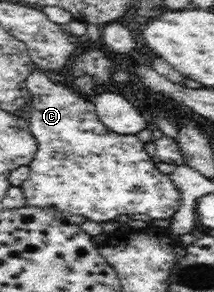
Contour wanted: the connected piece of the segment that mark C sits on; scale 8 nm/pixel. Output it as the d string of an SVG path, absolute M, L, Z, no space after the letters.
M34 69L32 74L26 78L26 85L28 90L31 92L31 100L28 105L28 110L25 114L27 122L29 123L29 129L32 131L34 138L37 142L37 149L34 153L33 159L29 164L30 174L28 180L25 180L21 184L21 190L26 198L25 203L27 206L38 206L39 208L53 208L57 210L58 214L62 214L64 219L70 218L70 216L83 216L87 218L88 221L93 221L97 223L108 223L115 222L121 218L130 216L131 214L148 214L152 220L159 219L172 219L172 216L176 214L178 207L180 206L181 194L178 192L174 183L170 180L167 174L162 173L156 167L156 159L150 157L150 154L146 153L144 149L144 143L141 142L138 137L134 134L116 134L112 132L109 128L104 126L104 123L99 119L97 115L97 110L95 109L92 98L86 98L79 95L72 87L60 86L54 84L48 79L48 76L44 74L43 70Z

